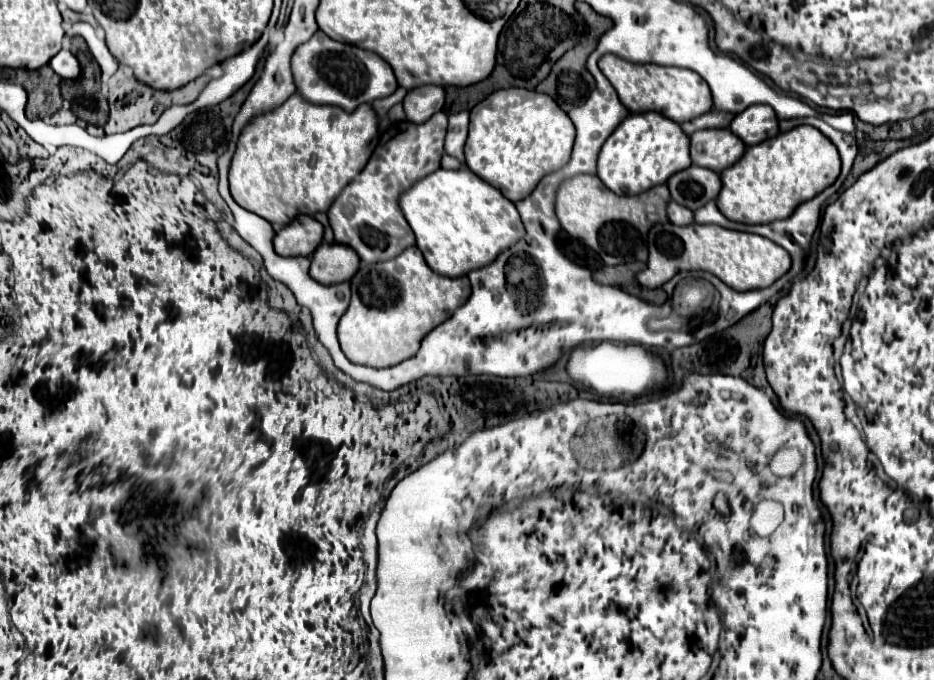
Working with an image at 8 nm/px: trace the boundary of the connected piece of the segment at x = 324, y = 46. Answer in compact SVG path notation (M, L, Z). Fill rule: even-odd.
M315 32L313 38L301 44L291 58L293 78L297 92L313 104L331 104L339 106L345 112L353 112L363 102L373 102L385 98L397 90L397 80L389 64L375 52L341 44L331 40L323 32ZM355 50L355 52L353 52Z

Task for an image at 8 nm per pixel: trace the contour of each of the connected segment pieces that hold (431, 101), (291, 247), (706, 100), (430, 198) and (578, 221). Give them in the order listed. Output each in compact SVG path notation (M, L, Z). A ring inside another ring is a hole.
M421 86L407 92L403 100L403 108L409 122L421 124L429 120L435 112L439 112L445 104L445 92L441 86Z
M303 214L301 222L295 218L287 226L277 230L273 246L275 252L281 256L311 256L321 240L323 226L315 218Z
M605 54L599 60L599 68L605 78L611 82L619 100L625 104L629 112L659 112L673 122L681 124L693 120L713 108L711 90L707 90L707 82L693 70L673 68L673 66L657 66L657 64L635 64L627 62L615 54Z
M469 168L435 170L401 192L399 208L411 226L429 268L451 278L487 266L501 250L525 236L515 204L501 196L497 188L477 178Z
M577 174L563 180L557 188L555 214L567 234L593 248L605 264L617 266L635 260L647 260L647 232L653 224L663 222L665 206L671 200L665 184L637 196L617 196L595 174Z

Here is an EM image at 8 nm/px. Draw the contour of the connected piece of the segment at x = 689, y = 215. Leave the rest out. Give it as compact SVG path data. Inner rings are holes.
M669 202L667 216L677 226L685 226L685 224L693 222L693 212L689 208L681 208L681 204L673 204L673 202Z

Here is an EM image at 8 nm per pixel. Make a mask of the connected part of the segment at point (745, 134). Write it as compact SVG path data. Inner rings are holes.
M755 104L737 114L731 122L731 132L737 134L747 146L759 144L767 138L777 136L779 126L777 126L777 116L773 108L765 104Z

